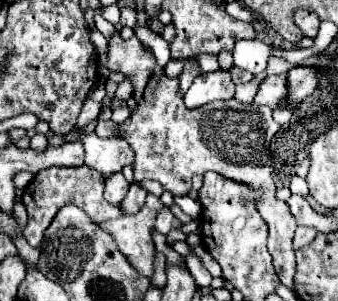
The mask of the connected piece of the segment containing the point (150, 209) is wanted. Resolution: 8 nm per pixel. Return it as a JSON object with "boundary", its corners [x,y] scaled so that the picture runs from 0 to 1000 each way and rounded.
{"boundary":[[[441,638],[429,684],[399,718],[352,718],[346,731],[317,731],[293,744],[334,777],[352,831],[435,924],[453,917],[459,811],[447,777],[459,757],[459,711],[470,711],[470,698],[482,691],[488,678],[476,671],[476,658]]]}

